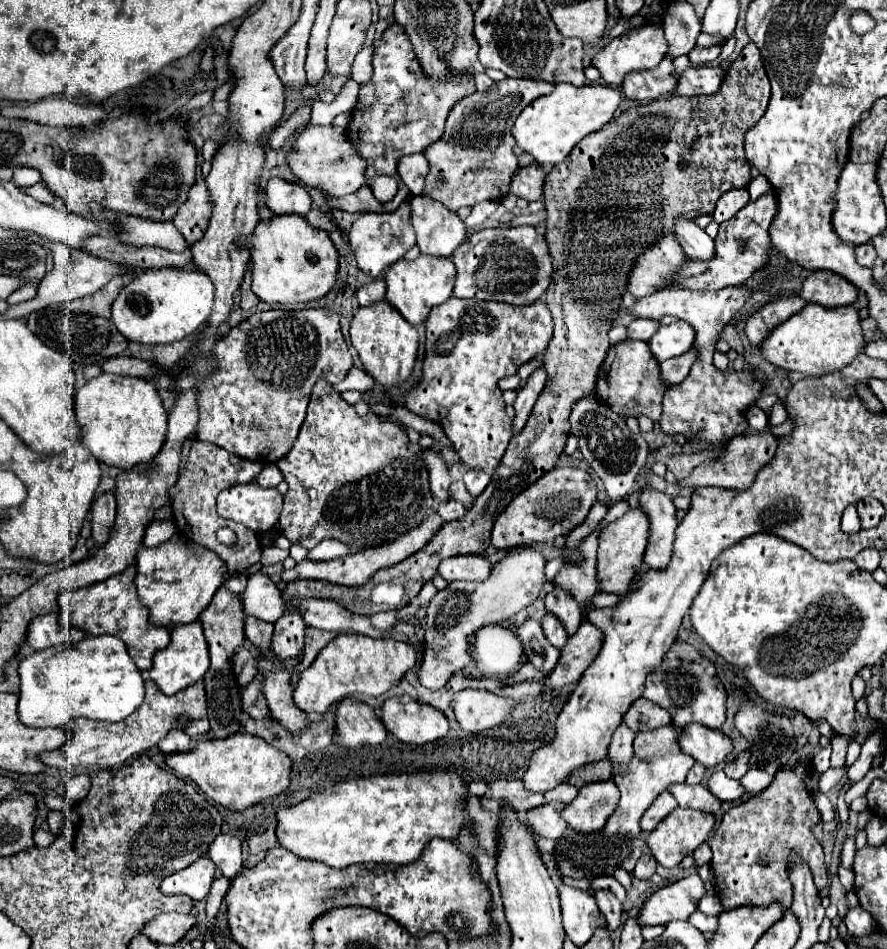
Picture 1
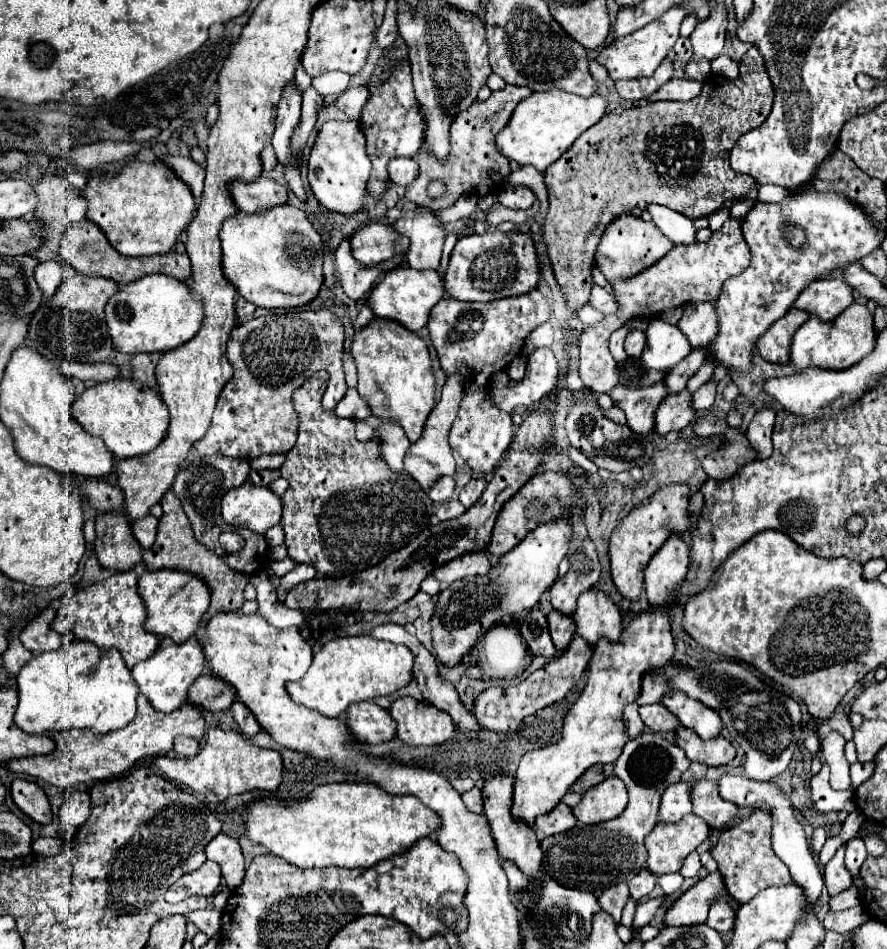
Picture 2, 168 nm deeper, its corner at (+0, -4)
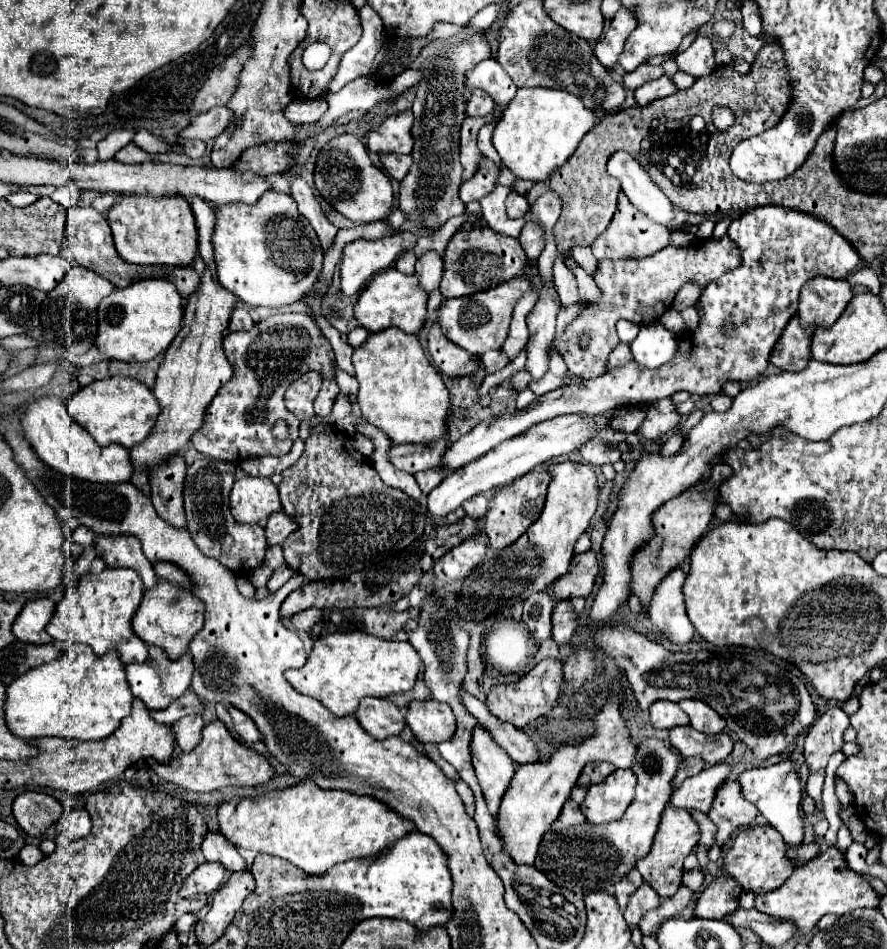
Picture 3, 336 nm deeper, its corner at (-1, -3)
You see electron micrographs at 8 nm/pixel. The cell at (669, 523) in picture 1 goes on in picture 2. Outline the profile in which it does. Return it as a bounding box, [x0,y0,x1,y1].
[645,533,689,607]

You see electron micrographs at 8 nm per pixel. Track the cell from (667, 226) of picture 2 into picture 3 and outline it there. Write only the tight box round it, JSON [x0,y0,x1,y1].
[606,150,674,224]

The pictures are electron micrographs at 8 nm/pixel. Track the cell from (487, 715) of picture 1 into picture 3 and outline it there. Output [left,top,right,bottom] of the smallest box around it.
[486,658,562,728]

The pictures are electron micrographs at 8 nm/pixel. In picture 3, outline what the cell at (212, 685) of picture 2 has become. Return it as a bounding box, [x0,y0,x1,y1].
[150,690,204,726]

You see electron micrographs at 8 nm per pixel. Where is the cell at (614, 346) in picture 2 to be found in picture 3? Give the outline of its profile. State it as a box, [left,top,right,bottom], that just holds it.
[616,320,640,342]

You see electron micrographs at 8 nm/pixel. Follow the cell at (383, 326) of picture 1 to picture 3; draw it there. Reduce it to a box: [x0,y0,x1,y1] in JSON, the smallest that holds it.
[352,330,450,444]

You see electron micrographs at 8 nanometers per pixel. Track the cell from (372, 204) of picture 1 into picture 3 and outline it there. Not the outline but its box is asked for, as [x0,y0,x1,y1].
[368,112,412,154]

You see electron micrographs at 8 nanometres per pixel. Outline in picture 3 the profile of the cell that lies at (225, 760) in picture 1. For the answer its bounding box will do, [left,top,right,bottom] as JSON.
[154,720,274,792]

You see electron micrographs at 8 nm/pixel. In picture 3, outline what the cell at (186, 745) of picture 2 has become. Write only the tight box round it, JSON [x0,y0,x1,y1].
[170,714,204,752]

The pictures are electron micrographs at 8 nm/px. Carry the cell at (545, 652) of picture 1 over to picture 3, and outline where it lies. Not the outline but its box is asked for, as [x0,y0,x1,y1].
[522,592,556,640]

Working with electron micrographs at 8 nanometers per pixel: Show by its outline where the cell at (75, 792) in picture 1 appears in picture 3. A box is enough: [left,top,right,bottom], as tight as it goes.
[60,808,90,838]

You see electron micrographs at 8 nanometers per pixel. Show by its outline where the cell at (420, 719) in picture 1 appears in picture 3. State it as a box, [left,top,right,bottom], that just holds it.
[406,700,456,744]

